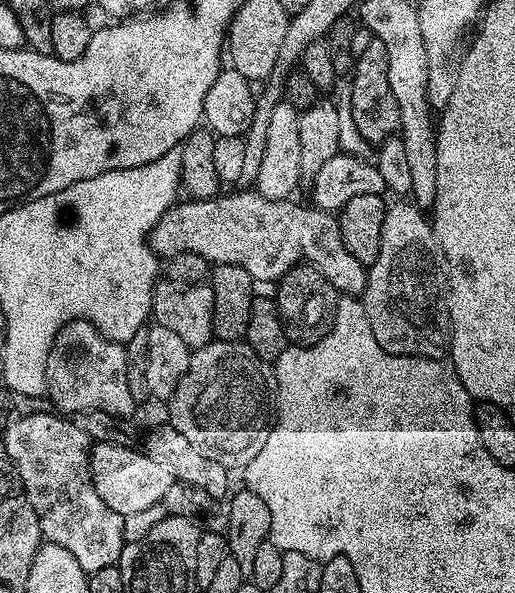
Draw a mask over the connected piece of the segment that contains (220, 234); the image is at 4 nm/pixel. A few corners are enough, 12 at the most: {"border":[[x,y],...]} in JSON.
{"border":[[255,190],[185,199],[148,234],[160,258],[202,254],[279,281],[314,264],[363,293],[339,219]]}

